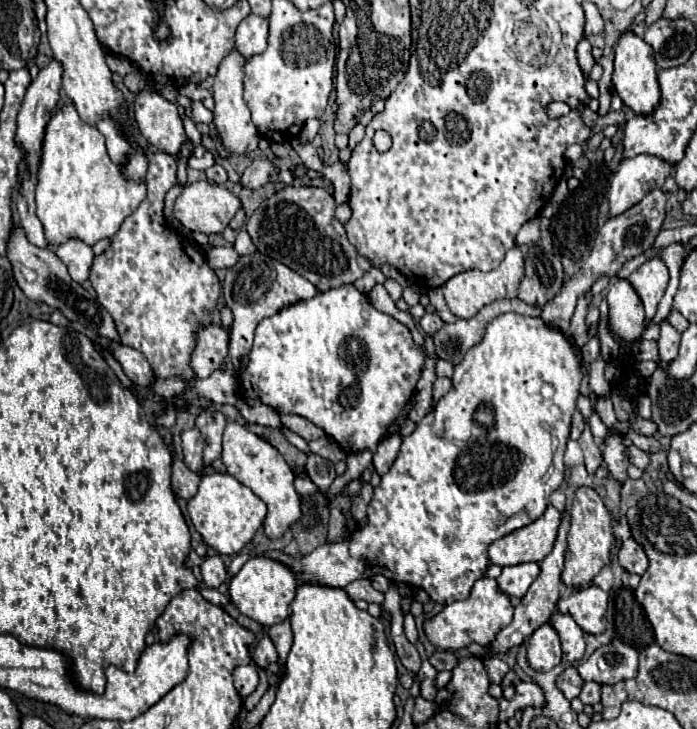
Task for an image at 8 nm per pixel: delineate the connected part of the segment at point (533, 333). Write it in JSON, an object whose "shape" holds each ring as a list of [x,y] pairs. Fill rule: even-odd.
{"shape":[[[506,312],[498,318],[494,318],[486,328],[484,340],[480,344],[476,344],[474,348],[470,348],[468,354],[462,358],[462,362],[458,362],[458,366],[454,368],[452,390],[446,396],[442,396],[442,400],[438,400],[434,404],[434,408],[416,424],[416,430],[402,440],[402,448],[398,452],[396,462],[392,464],[388,474],[382,476],[382,482],[374,490],[374,498],[368,504],[368,522],[366,522],[366,526],[360,526],[348,540],[336,542],[336,544],[324,544],[324,546],[316,548],[312,554],[302,556],[302,558],[292,558],[288,554],[284,554],[282,550],[270,550],[270,552],[264,552],[262,556],[286,564],[292,570],[292,574],[296,576],[296,580],[306,582],[306,584],[344,588],[352,580],[372,578],[376,574],[382,574],[390,582],[406,582],[406,584],[412,584],[416,588],[424,588],[428,592],[428,596],[434,602],[440,602],[440,604],[450,604],[454,600],[464,600],[470,594],[470,588],[474,586],[474,582],[484,576],[484,572],[490,564],[488,562],[488,544],[502,538],[502,536],[506,536],[506,534],[510,534],[512,530],[518,530],[518,528],[534,522],[536,518],[540,518],[542,512],[546,510],[546,506],[550,504],[550,494],[564,480],[562,454],[564,454],[564,448],[566,448],[566,440],[570,436],[570,418],[576,410],[580,380],[582,380],[580,358],[576,354],[576,348],[566,340],[566,336],[560,330],[546,326],[542,322],[542,318],[520,316],[520,314],[514,314],[514,312]],[[544,388],[550,388],[550,396],[544,394]],[[552,438],[558,440],[558,452],[554,452]]]}

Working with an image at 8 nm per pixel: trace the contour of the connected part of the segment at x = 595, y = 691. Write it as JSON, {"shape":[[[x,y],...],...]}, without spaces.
{"shape":[[[586,682],[584,688],[582,688],[582,694],[580,694],[580,700],[584,704],[590,704],[590,706],[600,702],[600,686],[594,684],[594,682]]]}

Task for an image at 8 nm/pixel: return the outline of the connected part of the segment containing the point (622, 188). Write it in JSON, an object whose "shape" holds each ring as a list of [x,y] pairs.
{"shape":[[[638,154],[634,158],[622,160],[608,190],[610,216],[622,214],[638,204],[652,188],[662,186],[666,172],[670,176],[672,164],[650,154]]]}

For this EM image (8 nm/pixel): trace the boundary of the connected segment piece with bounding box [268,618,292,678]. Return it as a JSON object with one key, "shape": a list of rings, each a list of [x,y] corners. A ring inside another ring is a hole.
{"shape":[[[290,618],[284,620],[284,622],[280,622],[280,624],[270,626],[270,628],[268,628],[268,636],[270,636],[270,640],[274,642],[276,652],[278,652],[278,662],[282,664],[282,670],[280,670],[280,678],[282,678],[282,674],[286,674],[286,666],[284,666],[284,662],[286,662],[286,656],[288,656],[290,646],[292,646]]]}

